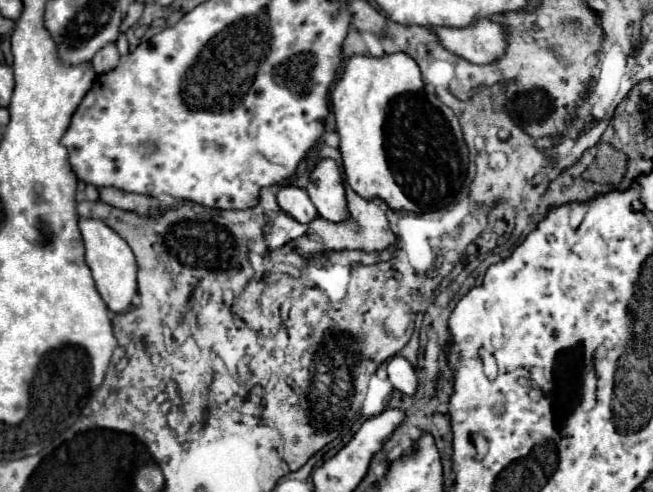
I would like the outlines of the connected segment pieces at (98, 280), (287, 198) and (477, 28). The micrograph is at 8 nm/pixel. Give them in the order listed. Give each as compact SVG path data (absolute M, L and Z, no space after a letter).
M81 219L79 229L85 241L85 261L93 273L97 291L113 313L127 313L131 309L133 297L137 295L137 261L131 247L103 221Z
M283 187L277 195L277 201L279 201L281 211L285 211L289 217L297 219L299 223L309 223L309 221L317 219L317 215L319 215L305 189Z
M481 19L465 29L437 27L433 31L445 49L475 65L489 65L507 51L507 31L491 19Z

